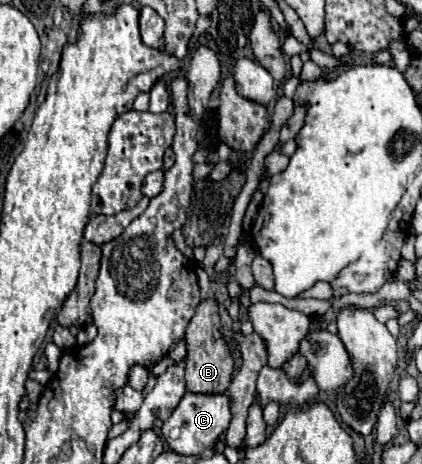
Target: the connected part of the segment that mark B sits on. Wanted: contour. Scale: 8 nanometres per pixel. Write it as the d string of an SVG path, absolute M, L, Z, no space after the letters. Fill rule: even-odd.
M202 300L186 328L186 390L194 394L226 394L232 380L232 354L220 334L220 316L216 300Z

